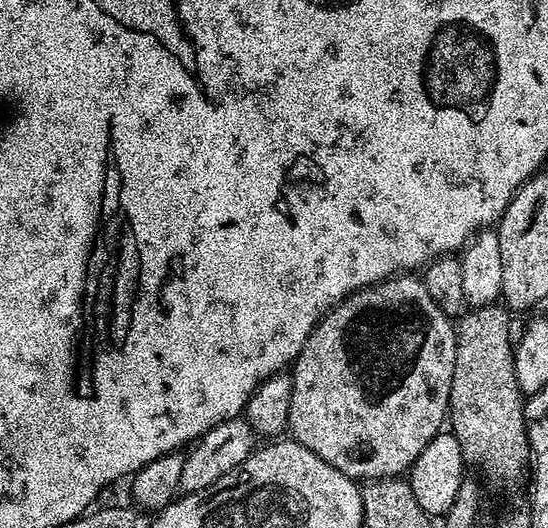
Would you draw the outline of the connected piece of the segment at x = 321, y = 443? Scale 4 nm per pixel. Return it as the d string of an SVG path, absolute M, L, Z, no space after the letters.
M396 273L382 283L352 291L311 330L294 361L293 401L287 418L290 438L356 481L406 476L425 445L444 430L451 402L456 334L452 316L437 309L437 301L429 297L429 289L418 274Z

